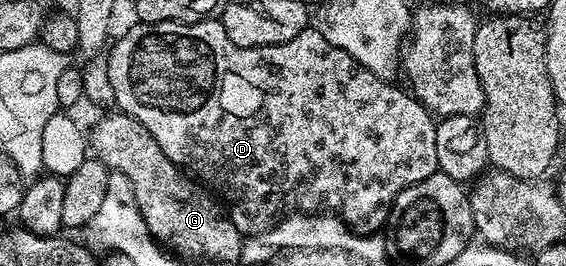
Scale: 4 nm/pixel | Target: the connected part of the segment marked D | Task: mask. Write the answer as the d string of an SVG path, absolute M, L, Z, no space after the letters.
M221 21L208 22L161 22L148 24L138 22L131 30L126 30L118 39L113 39L106 58L106 78L114 93L114 102L121 113L132 116L152 132L152 140L164 148L164 156L172 160L183 171L189 172L199 183L205 184L225 205L232 224L243 236L263 234L296 213L312 214L329 212L342 219L351 230L358 234L376 234L385 227L386 217L394 206L394 197L405 188L439 173L436 160L436 118L426 107L418 103L413 94L393 86L393 81L378 78L368 68L361 66L348 52L328 44L324 36L313 28L301 30L292 40L275 46L253 46L240 48L228 40Z

